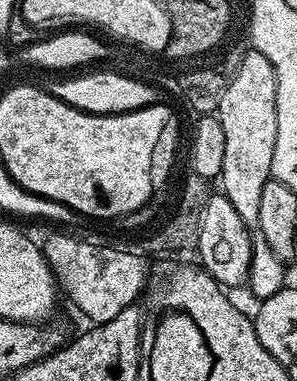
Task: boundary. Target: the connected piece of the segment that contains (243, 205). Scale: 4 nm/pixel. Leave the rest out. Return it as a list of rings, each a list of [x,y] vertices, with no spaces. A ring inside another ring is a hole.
[[[252,49],[247,51],[234,76],[226,82],[215,114],[223,125],[223,137],[227,137],[227,153],[219,176],[219,183],[225,186],[223,194],[245,223],[257,225],[259,201],[262,200],[263,187],[271,178],[271,157],[275,154],[275,73],[267,57]]]

